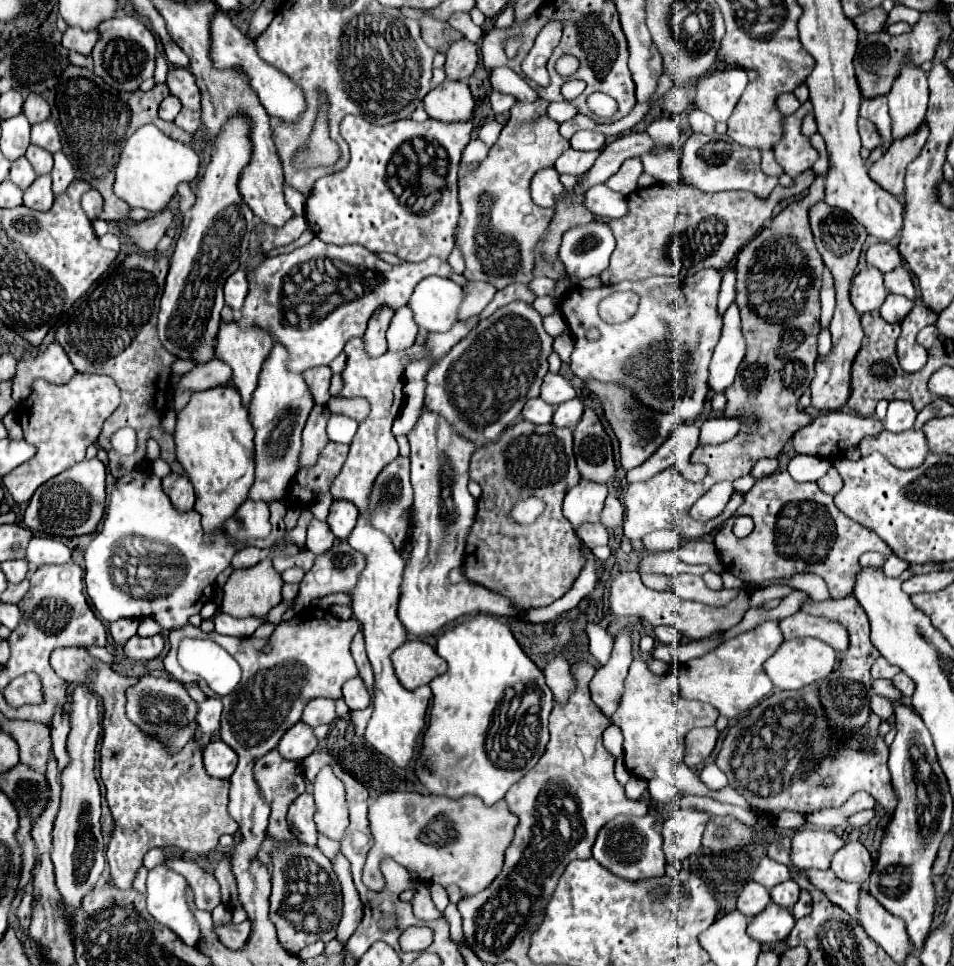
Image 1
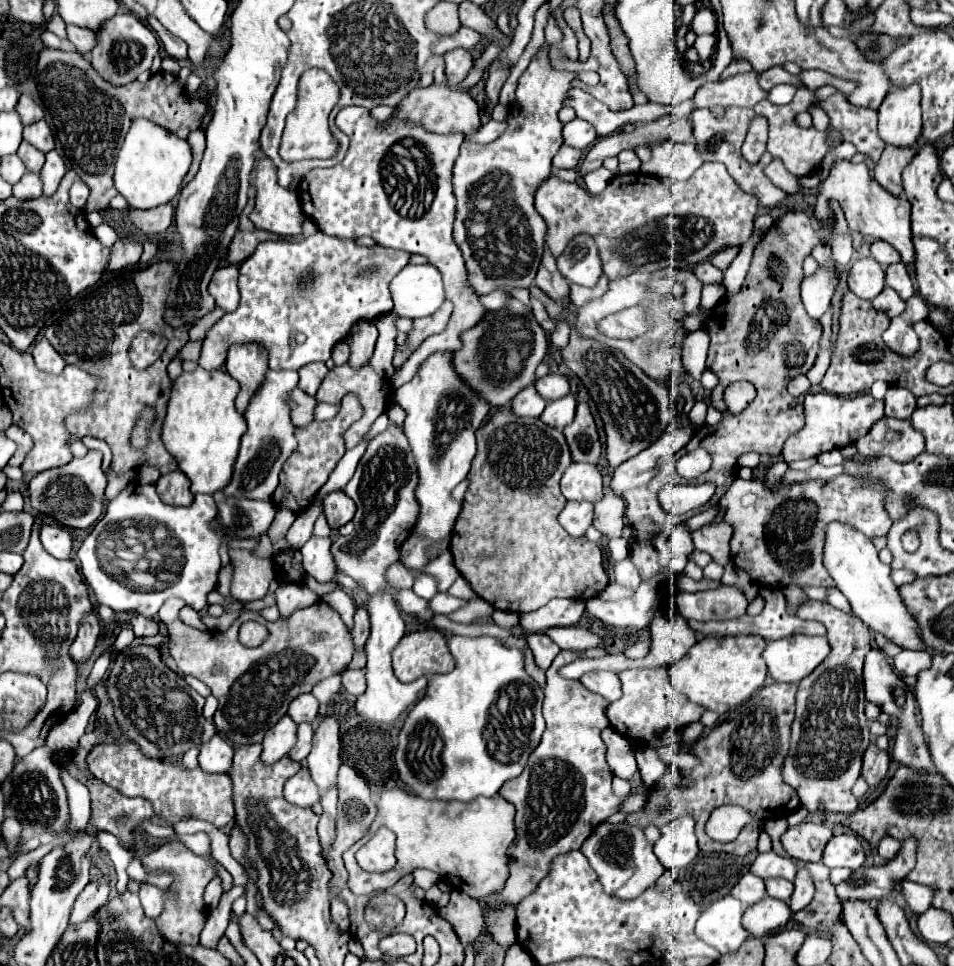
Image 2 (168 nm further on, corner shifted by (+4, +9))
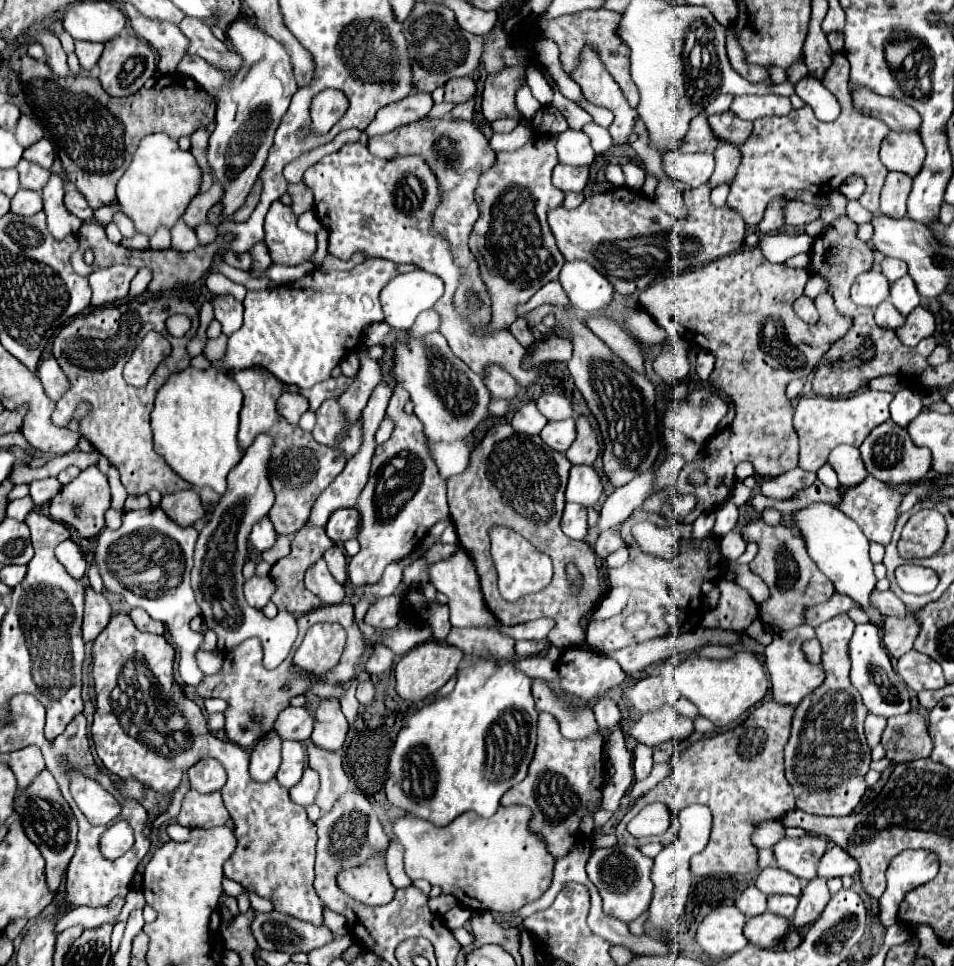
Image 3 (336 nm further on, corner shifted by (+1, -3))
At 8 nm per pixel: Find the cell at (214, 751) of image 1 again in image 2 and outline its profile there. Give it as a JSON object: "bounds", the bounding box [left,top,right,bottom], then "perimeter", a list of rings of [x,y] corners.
{"bounds":[198,734,234,774],"perimeter":[[[216,734],[210,742],[204,742],[200,746],[198,764],[204,772],[210,774],[228,772],[232,766],[232,756],[234,756],[234,748],[230,746],[230,742],[226,742],[220,734]]]}

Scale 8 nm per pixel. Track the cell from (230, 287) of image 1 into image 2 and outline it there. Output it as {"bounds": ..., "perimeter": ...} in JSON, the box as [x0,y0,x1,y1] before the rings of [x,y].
{"bounds":[208,266,240,312],"perimeter":[[[238,266],[218,268],[212,276],[212,282],[210,282],[208,290],[214,296],[216,304],[224,312],[232,312],[238,306],[238,300],[240,300],[240,294],[238,294]]]}

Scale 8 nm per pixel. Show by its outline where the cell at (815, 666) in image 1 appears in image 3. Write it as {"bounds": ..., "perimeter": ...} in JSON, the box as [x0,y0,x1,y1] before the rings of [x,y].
{"bounds":[765,626,825,706],"perimeter":[[[797,626],[793,630],[773,630],[773,642],[765,648],[765,664],[771,678],[771,694],[773,700],[785,706],[797,706],[807,694],[811,694],[815,688],[819,688],[825,680],[823,668],[817,664],[809,664],[801,652],[801,642],[813,634],[813,628],[809,626]]]}

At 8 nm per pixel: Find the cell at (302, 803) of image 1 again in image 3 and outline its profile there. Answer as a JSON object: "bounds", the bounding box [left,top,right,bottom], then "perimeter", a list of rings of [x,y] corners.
{"bounds":[289,766,319,806],"perimeter":[[[309,766],[305,768],[301,782],[289,790],[293,802],[297,802],[301,806],[313,804],[317,792],[319,792],[319,774],[313,768],[309,768]]]}

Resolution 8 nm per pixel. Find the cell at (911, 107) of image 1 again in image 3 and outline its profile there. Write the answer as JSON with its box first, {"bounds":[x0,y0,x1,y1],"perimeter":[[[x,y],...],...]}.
{"bounds":[881,132,925,176],"perimeter":[[[891,132],[881,144],[881,162],[889,172],[917,176],[925,160],[925,146],[915,132]]]}

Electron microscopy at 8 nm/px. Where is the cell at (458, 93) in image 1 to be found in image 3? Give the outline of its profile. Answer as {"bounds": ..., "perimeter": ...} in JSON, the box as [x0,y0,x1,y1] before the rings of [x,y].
{"bounds":[369,118,495,320],"perimeter":[[[447,118],[433,120],[433,122],[419,120],[413,124],[401,126],[393,132],[369,138],[369,152],[383,160],[391,160],[397,156],[407,156],[407,154],[417,154],[417,156],[425,158],[425,162],[437,176],[439,190],[443,196],[443,202],[437,206],[437,212],[433,216],[433,232],[437,232],[437,234],[445,236],[445,240],[449,240],[449,244],[453,248],[453,256],[455,256],[459,268],[463,268],[463,272],[465,272],[465,276],[461,276],[459,288],[453,296],[455,308],[457,308],[457,312],[461,312],[461,316],[465,316],[465,312],[469,314],[469,310],[465,308],[467,306],[465,294],[469,290],[475,290],[475,292],[479,292],[483,306],[479,310],[475,310],[469,320],[491,320],[489,292],[485,288],[485,282],[479,276],[479,262],[469,252],[469,246],[467,246],[469,232],[473,230],[473,224],[479,218],[479,208],[477,208],[473,192],[477,188],[477,180],[479,180],[481,172],[485,168],[491,168],[493,160],[495,160],[495,152],[491,150],[487,138],[481,134],[481,130],[473,122],[447,120]]]}

